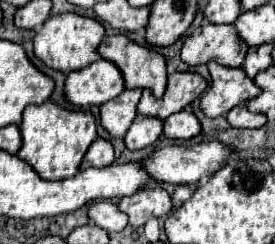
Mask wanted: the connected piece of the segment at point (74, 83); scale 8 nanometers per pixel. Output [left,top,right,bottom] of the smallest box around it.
[65,60,125,106]

